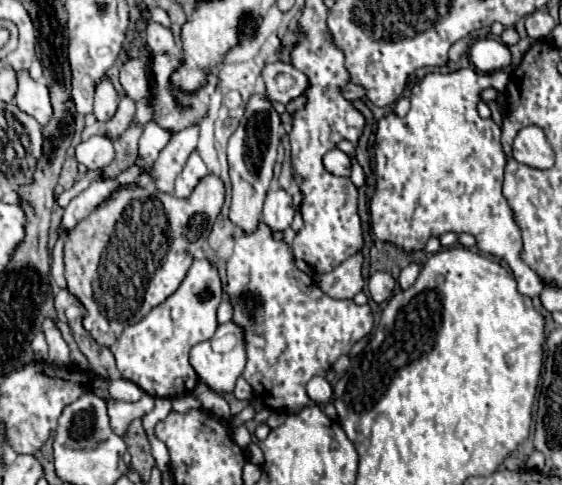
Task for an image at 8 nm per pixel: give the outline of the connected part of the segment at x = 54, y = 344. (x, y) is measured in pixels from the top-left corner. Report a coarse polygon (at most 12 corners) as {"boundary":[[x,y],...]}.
{"boundary":[[52,318],[42,322],[48,364],[68,366],[70,348]]}

